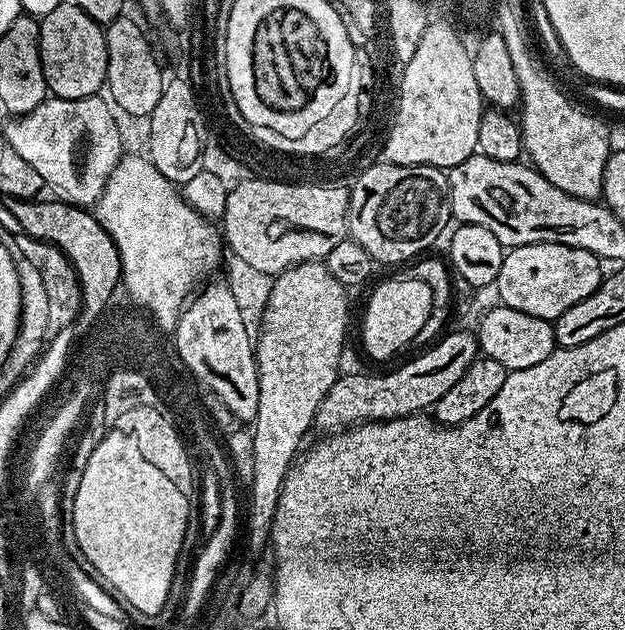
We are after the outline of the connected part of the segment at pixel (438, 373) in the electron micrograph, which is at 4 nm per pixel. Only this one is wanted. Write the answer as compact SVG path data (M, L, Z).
M454 331L451 335L443 334L437 342L419 350L417 354L415 359L408 360L403 367L398 367L387 375L343 374L332 385L332 389L328 389L324 401L320 401L320 409L314 418L314 427L322 430L322 433L337 433L359 423L380 423L384 419L399 419L405 415L425 412L433 408L434 403L440 401L440 397L444 397L444 393L448 393L448 389L452 389L456 381L460 381L460 377L464 377L468 365L472 365L475 359L479 358L480 352L478 340L471 332L469 335L466 331Z

